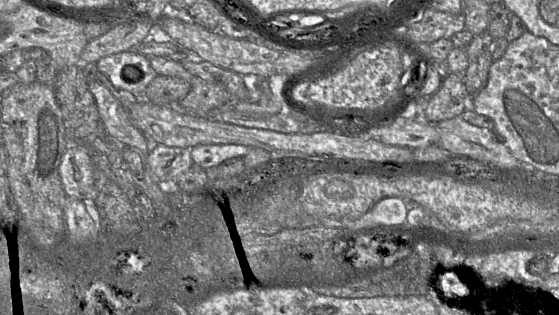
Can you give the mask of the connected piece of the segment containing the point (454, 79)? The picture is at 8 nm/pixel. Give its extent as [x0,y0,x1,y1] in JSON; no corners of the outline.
[426,73,469,124]

